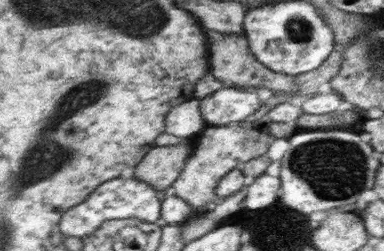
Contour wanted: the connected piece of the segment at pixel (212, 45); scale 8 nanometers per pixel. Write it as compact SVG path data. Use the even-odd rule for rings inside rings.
M208 31L211 34L211 42L209 42L209 65L211 65L211 76L215 80L219 80L222 84L231 84L231 87L241 89L253 88L267 88L272 92L281 92L281 94L291 94L297 92L297 85L295 85L294 76L273 72L265 68L263 64L259 63L247 46L247 39L242 35L219 33L219 40L216 40L216 33Z

